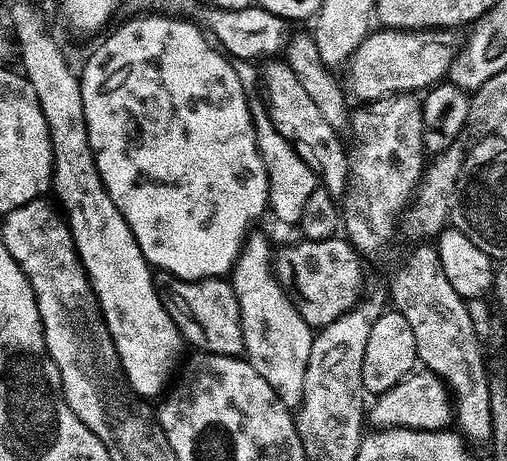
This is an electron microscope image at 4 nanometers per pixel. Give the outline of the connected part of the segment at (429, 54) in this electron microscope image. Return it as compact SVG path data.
M395 30L369 31L354 54L348 59L347 87L360 102L376 102L387 92L392 94L412 94L417 90L428 90L447 77L448 68L456 56L457 33L452 30L433 30L430 32L398 32Z

